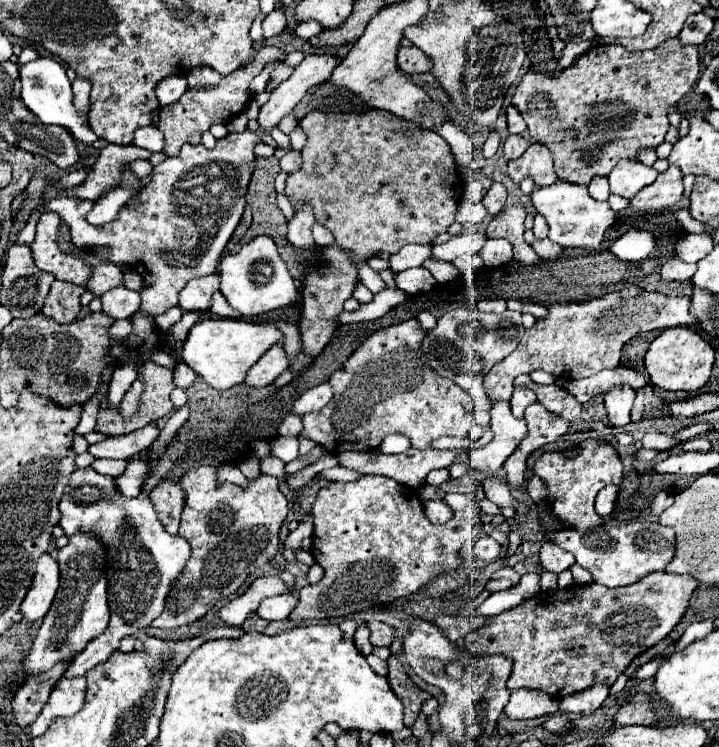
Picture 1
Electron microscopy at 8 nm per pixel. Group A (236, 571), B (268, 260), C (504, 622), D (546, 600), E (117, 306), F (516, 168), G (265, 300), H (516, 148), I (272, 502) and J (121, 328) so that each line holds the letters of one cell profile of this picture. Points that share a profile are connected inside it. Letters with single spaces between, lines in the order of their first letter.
A I
B G
C D
E
F
H
J

